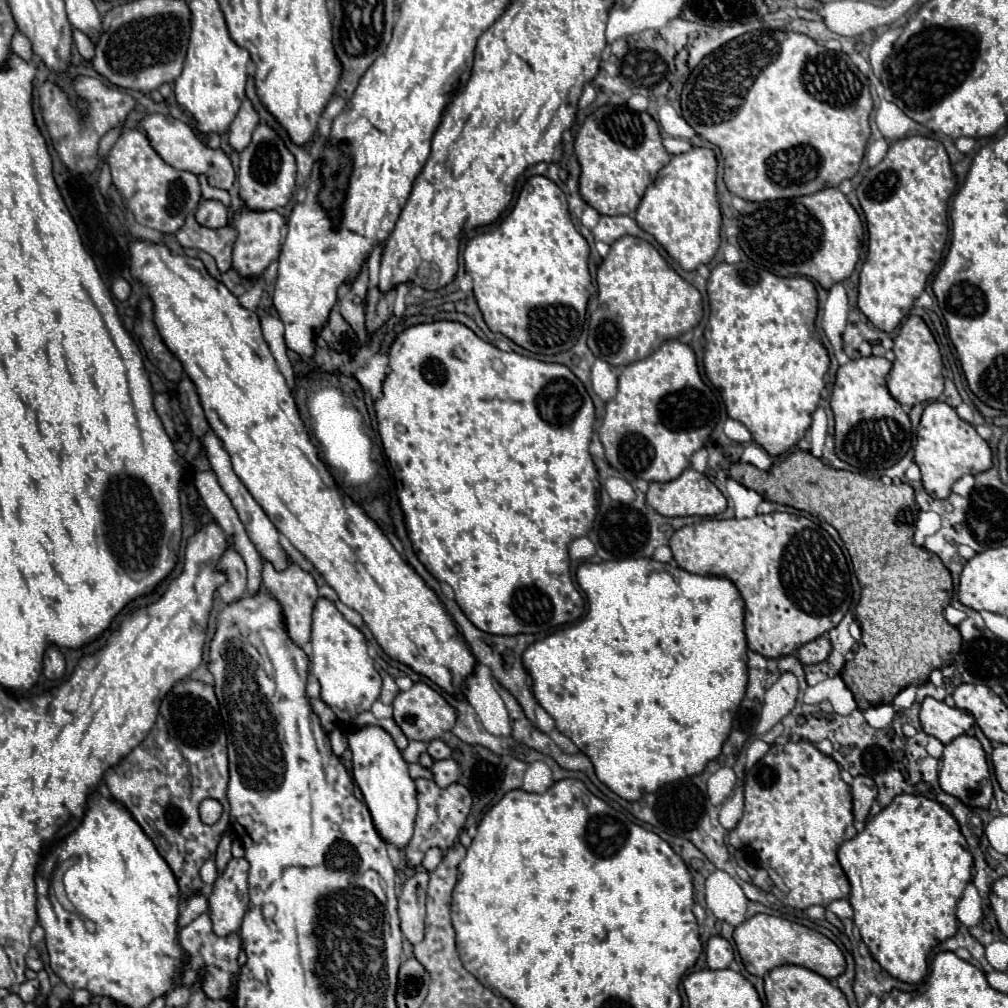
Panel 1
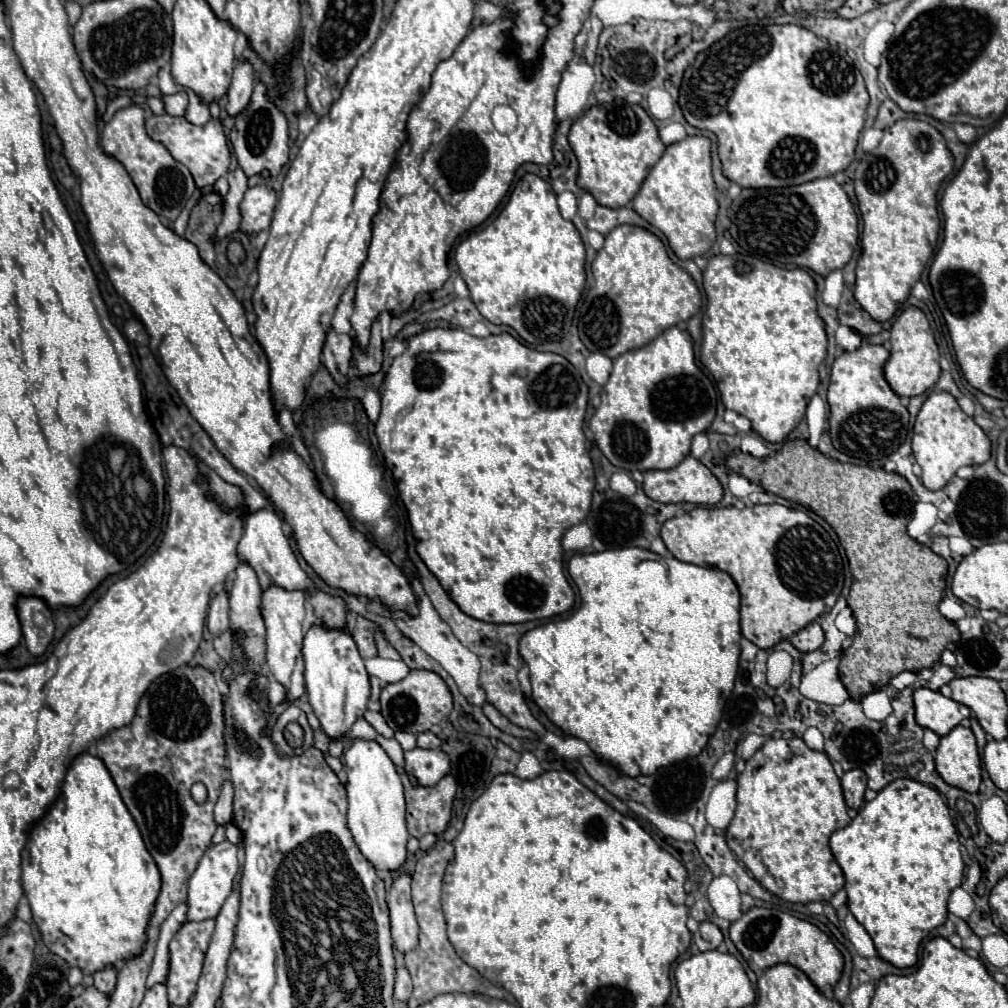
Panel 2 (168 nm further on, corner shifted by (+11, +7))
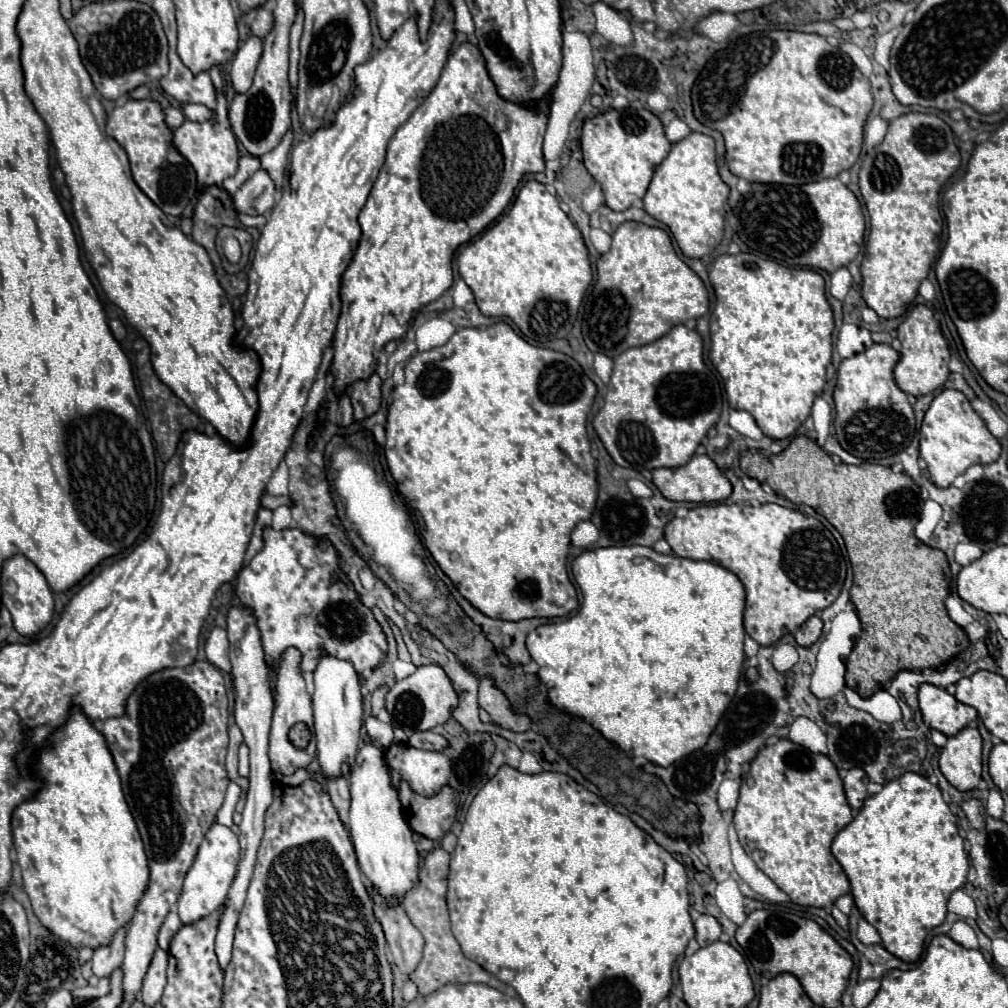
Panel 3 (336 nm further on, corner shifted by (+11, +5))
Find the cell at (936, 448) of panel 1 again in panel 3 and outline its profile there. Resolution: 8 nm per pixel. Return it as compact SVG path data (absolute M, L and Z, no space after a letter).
M945 389L933 399L931 407L925 413L919 451L927 463L931 483L937 487L949 487L953 479L965 473L971 465L987 465L997 461L1001 455L1001 443L989 433L985 421L977 415L977 411L961 391Z

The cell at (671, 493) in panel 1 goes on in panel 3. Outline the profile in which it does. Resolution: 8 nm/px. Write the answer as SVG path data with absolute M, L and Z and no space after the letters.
M693 455L693 459L681 467L655 469L653 471L653 483L659 487L663 497L667 497L671 501L713 503L713 501L725 501L733 491L729 479L723 475L723 471L715 465L715 461L709 455Z

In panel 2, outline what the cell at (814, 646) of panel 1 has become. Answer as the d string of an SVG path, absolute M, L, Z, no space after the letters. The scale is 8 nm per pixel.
M813 621L813 623L809 623L805 629L789 635L787 641L789 641L797 651L809 653L809 651L815 651L815 649L821 647L821 643L823 643L823 629Z

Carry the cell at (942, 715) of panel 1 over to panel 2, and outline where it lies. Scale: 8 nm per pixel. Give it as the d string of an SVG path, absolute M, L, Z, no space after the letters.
M925 687L913 691L913 703L917 725L931 729L939 737L947 735L953 727L969 717L969 709L965 705Z

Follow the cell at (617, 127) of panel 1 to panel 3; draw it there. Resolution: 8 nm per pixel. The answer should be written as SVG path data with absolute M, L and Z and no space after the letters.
M611 109L593 119L587 119L581 133L581 149L587 171L601 183L605 193L605 203L613 211L625 211L635 201L643 199L649 181L657 165L667 157L671 143L663 133L663 125L657 115L639 109Z

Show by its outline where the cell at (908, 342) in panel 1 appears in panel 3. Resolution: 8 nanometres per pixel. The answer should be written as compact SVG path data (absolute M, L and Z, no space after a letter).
M917 305L913 311L905 317L905 321L899 325L899 341L901 341L901 359L895 367L895 381L899 389L903 389L909 395L921 397L927 395L939 387L949 377L949 345L943 337L943 331L939 323L933 317L933 311L927 305Z

